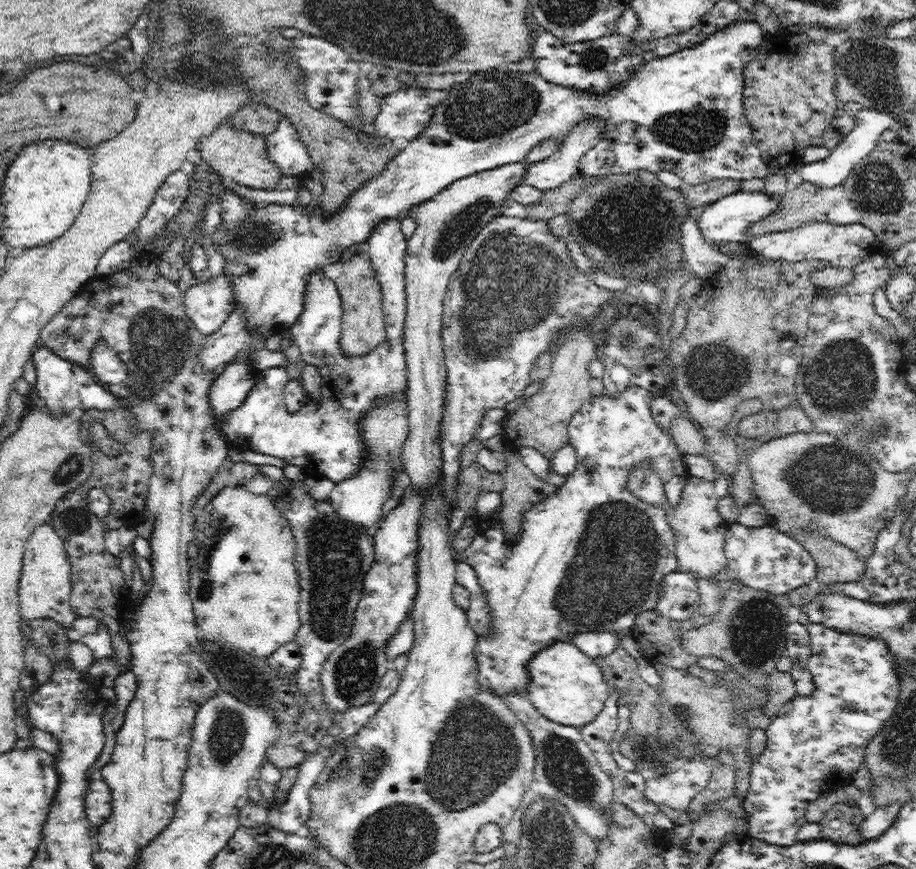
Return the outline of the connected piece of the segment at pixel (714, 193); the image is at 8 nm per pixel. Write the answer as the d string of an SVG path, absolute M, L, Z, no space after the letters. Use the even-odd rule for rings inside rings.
M713 179L702 184L685 185L680 189L684 201L692 207L706 206L728 194L740 191L740 181L734 179Z

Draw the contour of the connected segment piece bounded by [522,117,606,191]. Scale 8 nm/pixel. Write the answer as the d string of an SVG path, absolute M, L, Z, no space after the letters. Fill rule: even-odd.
M588 117L587 119L581 120L580 123L574 125L566 133L560 148L557 148L556 152L553 152L547 159L542 159L534 164L527 164L528 167L522 182L534 186L534 188L538 190L549 191L578 176L580 174L578 170L580 158L582 158L590 148L594 148L594 146L600 142L600 136L604 134L604 130L606 130L606 121L604 121L604 119Z

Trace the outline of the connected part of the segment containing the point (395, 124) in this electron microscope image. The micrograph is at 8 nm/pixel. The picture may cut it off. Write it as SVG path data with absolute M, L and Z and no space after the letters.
M408 87L406 90L400 88L388 96L380 98L380 112L375 119L376 133L389 139L400 138L404 136L406 140L414 140L424 128L430 124L432 112L440 104L440 100L447 98L446 90L433 90L423 88Z

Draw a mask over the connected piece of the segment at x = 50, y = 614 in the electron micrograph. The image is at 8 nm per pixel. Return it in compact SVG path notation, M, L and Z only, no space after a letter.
M51 522L37 526L25 544L23 566L18 585L20 618L23 622L35 619L52 620L57 626L70 627L77 616L70 608L72 590L70 561L66 557L64 541L56 533Z

